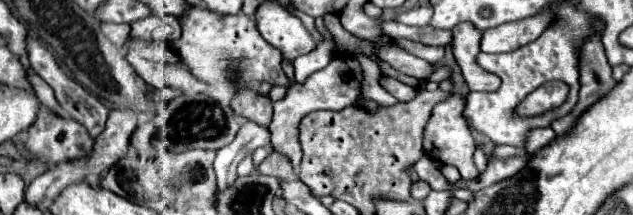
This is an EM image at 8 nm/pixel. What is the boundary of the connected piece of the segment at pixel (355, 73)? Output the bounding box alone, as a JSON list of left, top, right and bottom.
[270,56,362,170]

